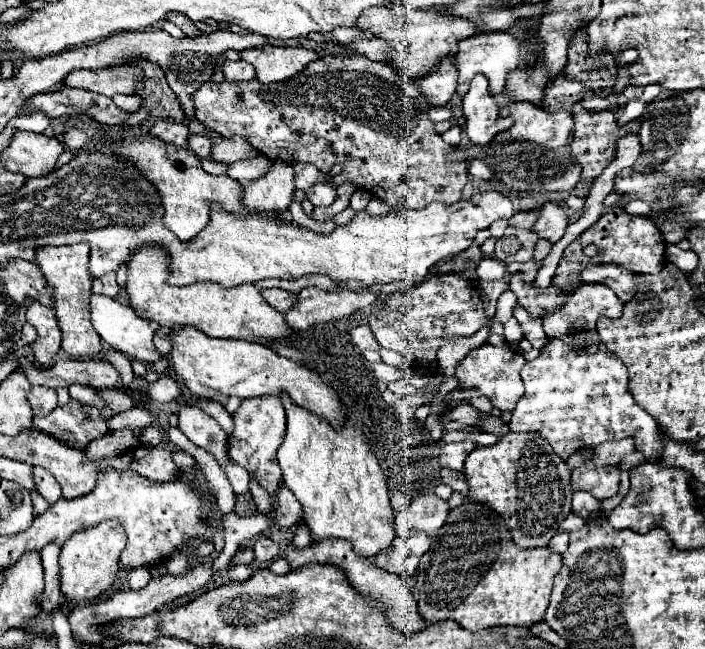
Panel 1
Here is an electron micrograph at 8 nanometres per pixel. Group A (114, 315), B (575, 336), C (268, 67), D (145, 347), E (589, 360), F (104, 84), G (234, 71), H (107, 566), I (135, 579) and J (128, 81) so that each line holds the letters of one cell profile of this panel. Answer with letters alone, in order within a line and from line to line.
A D
B
C
E
F J
G
H
I

